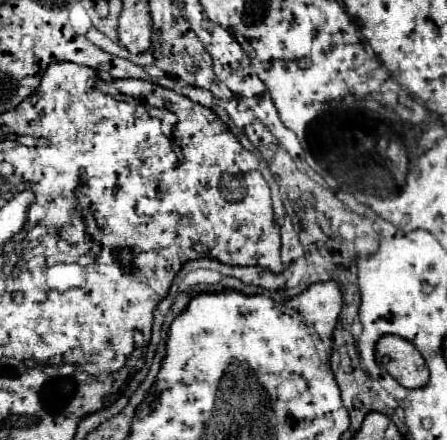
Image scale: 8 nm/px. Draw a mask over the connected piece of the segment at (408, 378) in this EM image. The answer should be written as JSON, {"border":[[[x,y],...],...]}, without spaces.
{"border":[[[382,335],[378,339],[376,363],[408,389],[424,387],[430,377],[430,371],[418,349],[410,341],[396,335]]]}

